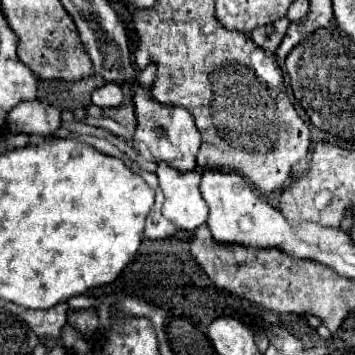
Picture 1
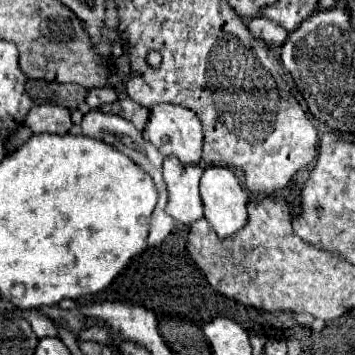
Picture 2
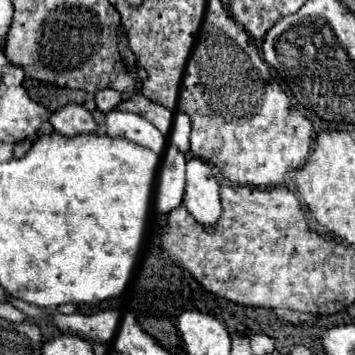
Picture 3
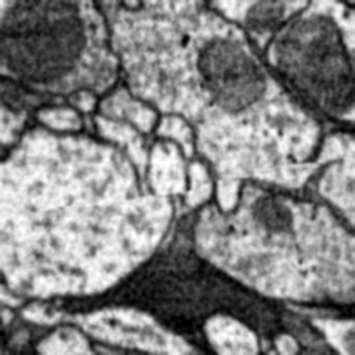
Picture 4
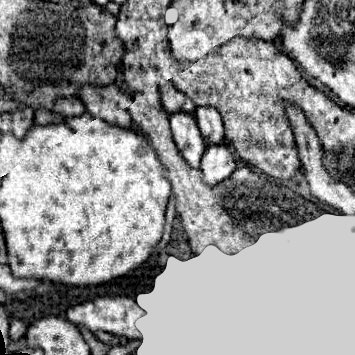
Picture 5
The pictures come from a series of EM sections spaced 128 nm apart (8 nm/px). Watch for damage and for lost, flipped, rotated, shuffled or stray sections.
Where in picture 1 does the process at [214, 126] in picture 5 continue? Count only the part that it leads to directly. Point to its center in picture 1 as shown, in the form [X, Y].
[169, 132]

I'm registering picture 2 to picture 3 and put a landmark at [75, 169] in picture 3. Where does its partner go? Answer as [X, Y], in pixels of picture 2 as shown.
[63, 166]

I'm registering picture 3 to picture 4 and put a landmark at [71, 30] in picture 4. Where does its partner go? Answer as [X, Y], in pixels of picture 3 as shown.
[96, 31]

